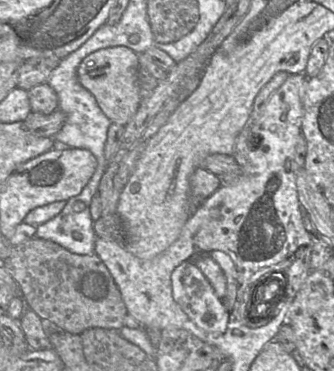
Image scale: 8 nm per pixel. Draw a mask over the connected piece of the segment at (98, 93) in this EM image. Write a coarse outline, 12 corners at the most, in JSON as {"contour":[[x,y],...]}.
{"contour":[[138,53],[89,54],[80,84],[125,126],[141,101]]}

